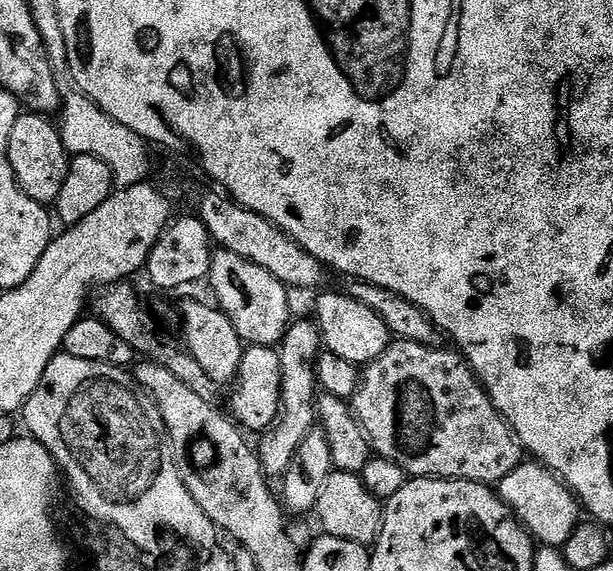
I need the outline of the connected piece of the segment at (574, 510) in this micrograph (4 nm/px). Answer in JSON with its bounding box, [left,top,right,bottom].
[498,461,582,548]

